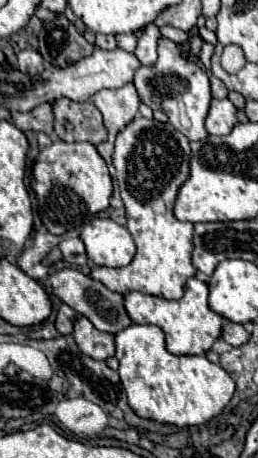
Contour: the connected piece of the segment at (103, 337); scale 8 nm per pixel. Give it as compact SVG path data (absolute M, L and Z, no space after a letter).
M85 317L77 319L73 337L75 337L75 343L81 349L81 353L89 355L91 359L105 361L107 357L115 355L115 335L95 329L93 323Z

